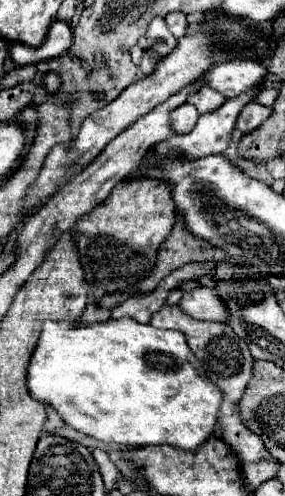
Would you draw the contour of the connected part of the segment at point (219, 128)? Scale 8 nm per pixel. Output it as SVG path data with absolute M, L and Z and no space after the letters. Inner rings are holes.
M254 88L254 96L238 96L238 100L226 100L218 110L202 114L192 132L160 142L156 152L162 156L170 152L186 152L192 158L222 154L232 140L234 124L240 110L248 102L252 102L262 90L264 88Z

